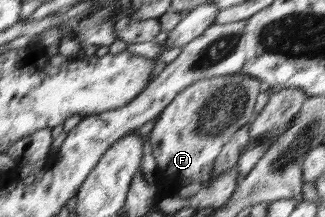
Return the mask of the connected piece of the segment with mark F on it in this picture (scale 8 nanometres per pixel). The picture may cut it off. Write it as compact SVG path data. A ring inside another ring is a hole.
M214 76L210 79L198 80L189 85L155 118L154 129L150 133L152 155L156 160L154 188L158 192L157 199L172 197L180 193L180 189L193 181L204 184L216 167L217 157L225 144L233 138L241 128L245 128L254 119L254 103L260 93L260 80L246 76Z

